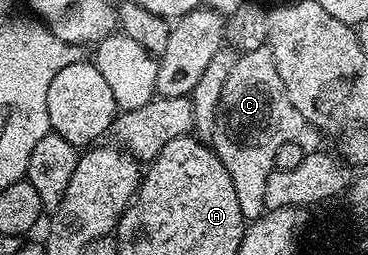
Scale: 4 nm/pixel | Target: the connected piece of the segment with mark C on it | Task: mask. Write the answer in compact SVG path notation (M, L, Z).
M270 47L242 52L237 65L233 65L233 73L229 73L229 81L225 81L215 134L209 143L221 165L229 169L229 177L233 177L233 189L237 192L244 220L254 221L264 214L267 207L265 184L275 170L277 149L296 142L303 130L303 118L293 109L293 101L289 101L285 81L281 81L281 73L277 73L277 61Z

